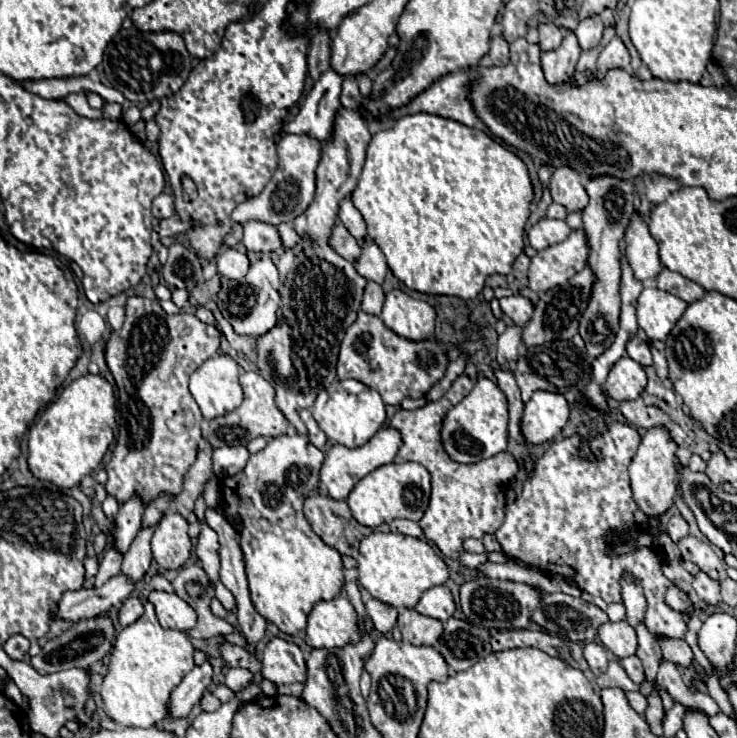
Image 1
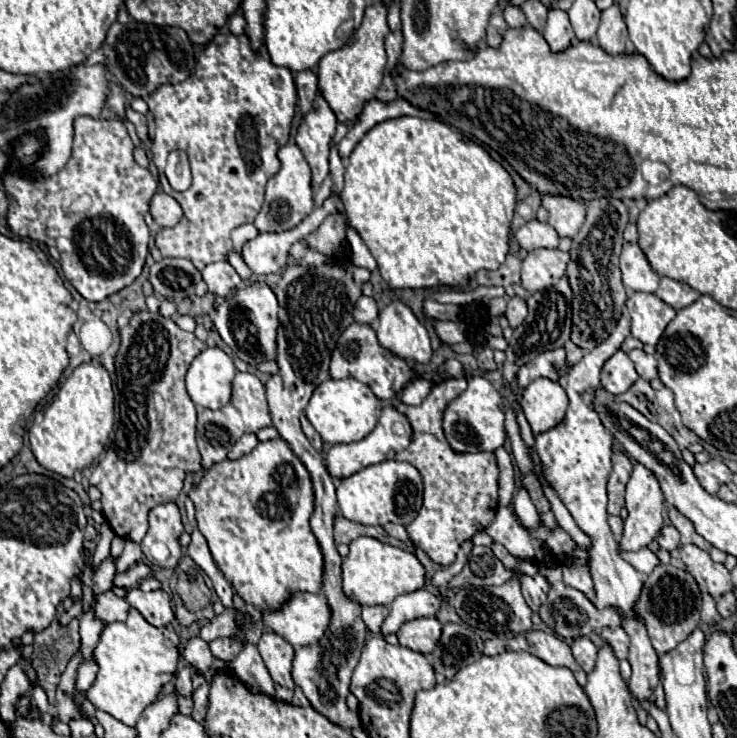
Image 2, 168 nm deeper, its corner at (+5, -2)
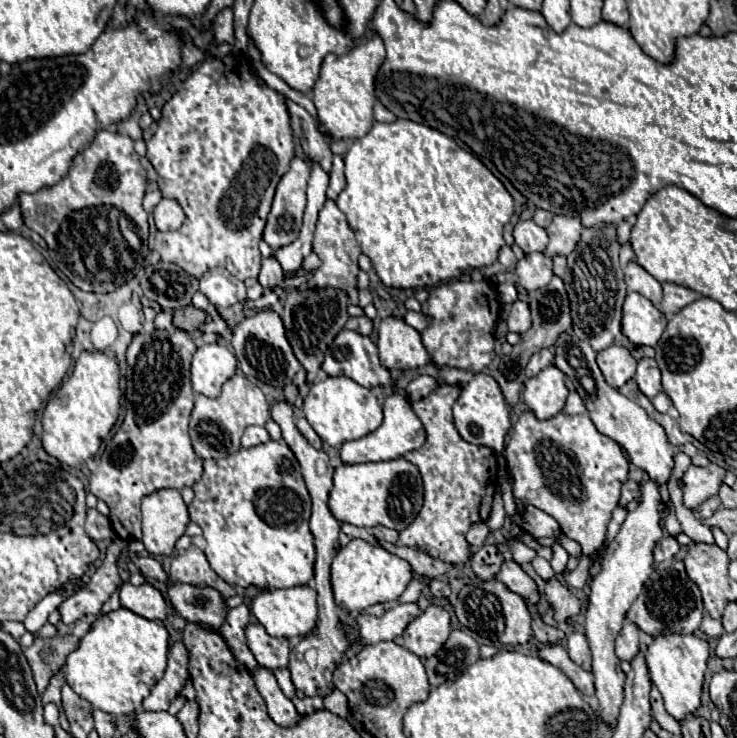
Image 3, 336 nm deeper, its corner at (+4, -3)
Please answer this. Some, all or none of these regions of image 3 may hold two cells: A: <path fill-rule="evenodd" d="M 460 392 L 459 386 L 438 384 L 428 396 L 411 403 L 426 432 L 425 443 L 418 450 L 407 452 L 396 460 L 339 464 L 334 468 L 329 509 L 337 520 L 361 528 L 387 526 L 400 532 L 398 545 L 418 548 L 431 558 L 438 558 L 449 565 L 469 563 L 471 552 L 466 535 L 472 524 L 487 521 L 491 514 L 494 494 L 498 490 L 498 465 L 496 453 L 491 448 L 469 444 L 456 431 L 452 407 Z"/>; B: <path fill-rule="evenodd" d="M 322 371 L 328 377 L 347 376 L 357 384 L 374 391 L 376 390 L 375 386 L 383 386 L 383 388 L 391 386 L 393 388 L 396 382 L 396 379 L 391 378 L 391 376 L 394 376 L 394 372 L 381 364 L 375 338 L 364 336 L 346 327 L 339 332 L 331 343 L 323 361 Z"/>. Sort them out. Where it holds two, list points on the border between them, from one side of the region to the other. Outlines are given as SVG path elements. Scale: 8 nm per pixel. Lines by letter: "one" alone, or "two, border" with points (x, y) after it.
A: two, border (404, 456), (420, 474), (423, 500), (412, 522), (400, 532)
B: one

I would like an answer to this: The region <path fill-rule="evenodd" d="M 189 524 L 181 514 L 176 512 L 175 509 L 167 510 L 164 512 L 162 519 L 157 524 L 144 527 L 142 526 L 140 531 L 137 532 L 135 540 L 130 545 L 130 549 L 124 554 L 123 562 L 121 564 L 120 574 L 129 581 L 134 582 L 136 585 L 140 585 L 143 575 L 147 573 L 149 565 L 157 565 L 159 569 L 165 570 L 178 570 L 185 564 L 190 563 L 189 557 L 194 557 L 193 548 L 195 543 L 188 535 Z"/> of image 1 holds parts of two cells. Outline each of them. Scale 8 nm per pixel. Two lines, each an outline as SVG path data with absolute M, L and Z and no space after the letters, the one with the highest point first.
M175 509L164 512L157 522L157 529L151 538L151 551L155 565L159 569L178 570L190 563L194 557L195 543L188 535L189 524Z
M157 524L149 527L142 526L140 531L137 532L135 540L131 543L130 549L123 556L120 574L123 574L125 578L138 586L140 585L139 581L143 579L143 575L147 573L149 565L154 565L150 545L153 532L156 529Z

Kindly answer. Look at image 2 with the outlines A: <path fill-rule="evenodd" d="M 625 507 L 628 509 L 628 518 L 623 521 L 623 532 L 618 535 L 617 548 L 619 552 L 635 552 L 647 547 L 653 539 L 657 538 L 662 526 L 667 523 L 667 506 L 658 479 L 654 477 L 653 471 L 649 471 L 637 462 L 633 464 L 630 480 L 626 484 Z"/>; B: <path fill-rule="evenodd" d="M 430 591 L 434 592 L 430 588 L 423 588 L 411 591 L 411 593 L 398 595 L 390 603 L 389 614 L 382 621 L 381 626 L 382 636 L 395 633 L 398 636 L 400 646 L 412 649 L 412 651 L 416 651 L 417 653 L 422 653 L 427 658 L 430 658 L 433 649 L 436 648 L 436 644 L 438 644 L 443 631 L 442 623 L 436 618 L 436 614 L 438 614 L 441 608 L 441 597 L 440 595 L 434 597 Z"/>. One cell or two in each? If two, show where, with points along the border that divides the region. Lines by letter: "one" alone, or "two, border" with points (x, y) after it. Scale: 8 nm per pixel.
A: one
B: two, border (435, 616), (412, 618), (404, 622), (396, 633)

